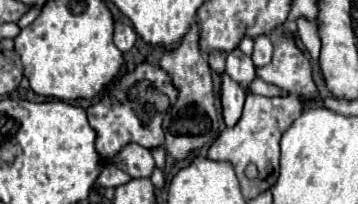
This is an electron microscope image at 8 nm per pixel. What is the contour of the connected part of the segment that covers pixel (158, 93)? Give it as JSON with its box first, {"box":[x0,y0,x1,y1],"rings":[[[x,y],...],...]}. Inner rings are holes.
{"box":[88,63,176,161],"rings":[[[142,63],[136,71],[126,73],[114,91],[108,91],[100,103],[88,107],[88,123],[96,131],[96,151],[102,161],[112,161],[130,143],[138,143],[146,149],[160,147],[164,143],[162,113],[170,107],[172,99],[176,99],[176,89],[160,67]]]}

